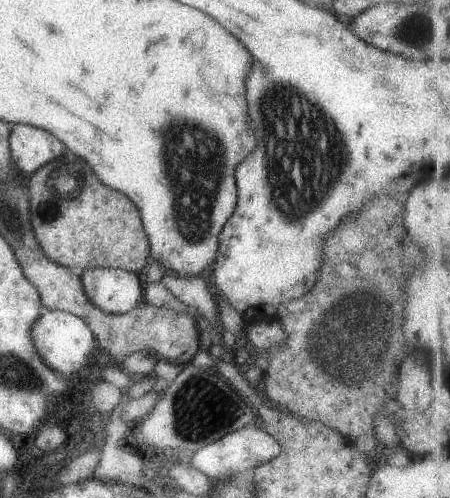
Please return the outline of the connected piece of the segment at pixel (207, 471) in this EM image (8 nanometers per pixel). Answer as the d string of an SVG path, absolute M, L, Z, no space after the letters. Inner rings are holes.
M247 424L196 450L188 463L196 471L202 472L211 480L218 482L219 479L229 477L234 479L237 474L251 470L251 468L254 469L256 466L275 458L275 454L279 454L279 452L279 444L268 432L265 432L257 424Z

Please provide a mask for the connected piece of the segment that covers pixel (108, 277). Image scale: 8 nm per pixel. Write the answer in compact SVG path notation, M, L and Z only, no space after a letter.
M88 268L80 271L79 276L87 298L103 312L120 315L142 302L139 278L131 271Z

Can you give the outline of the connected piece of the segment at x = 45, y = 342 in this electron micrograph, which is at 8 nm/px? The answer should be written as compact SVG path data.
M43 310L31 325L30 338L43 362L57 375L66 377L87 364L87 354L95 347L94 336L87 323L60 310Z

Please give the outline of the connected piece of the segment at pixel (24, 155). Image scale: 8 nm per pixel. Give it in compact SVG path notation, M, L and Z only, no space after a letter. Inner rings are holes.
M25 124L12 125L8 145L13 166L25 176L63 152L63 144L55 136Z

